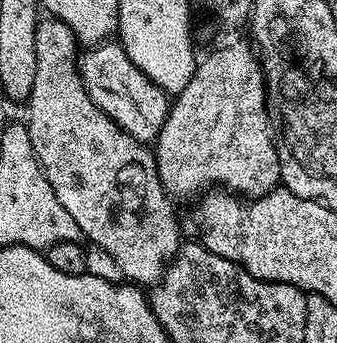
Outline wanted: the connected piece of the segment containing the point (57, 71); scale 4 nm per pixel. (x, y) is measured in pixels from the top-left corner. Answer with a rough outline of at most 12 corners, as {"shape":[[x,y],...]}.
{"shape":[[35,30],[28,135],[58,202],[131,283],[180,222],[153,149],[91,100],[78,43]]}

